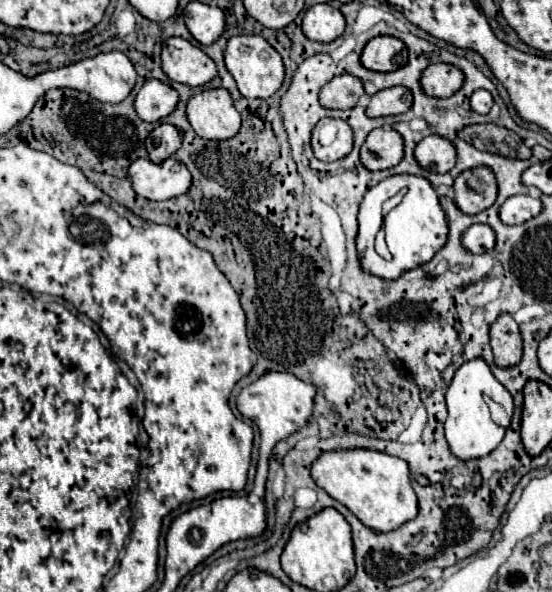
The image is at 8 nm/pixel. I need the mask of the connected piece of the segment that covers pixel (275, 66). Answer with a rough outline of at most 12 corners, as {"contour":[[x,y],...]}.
{"contour":[[263,36],[229,38],[225,66],[245,98],[273,96],[285,68]]}

